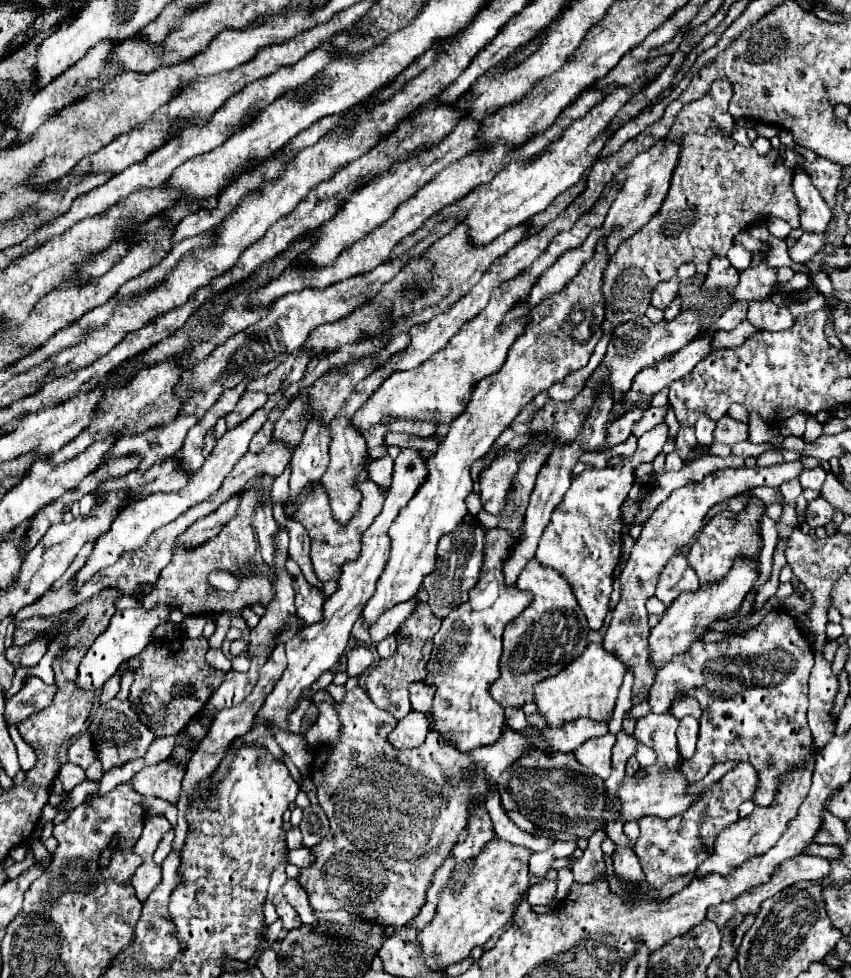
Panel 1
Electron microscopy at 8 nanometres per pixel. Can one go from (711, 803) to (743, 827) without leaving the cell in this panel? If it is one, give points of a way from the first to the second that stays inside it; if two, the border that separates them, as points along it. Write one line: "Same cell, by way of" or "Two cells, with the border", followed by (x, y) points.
Two cells, with the border (695, 875), (700, 864), (713, 854), (721, 829), (732, 825), (739, 818)

